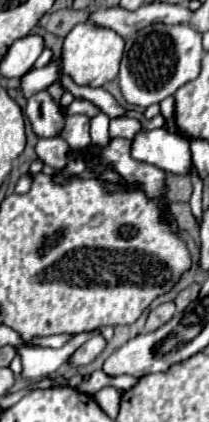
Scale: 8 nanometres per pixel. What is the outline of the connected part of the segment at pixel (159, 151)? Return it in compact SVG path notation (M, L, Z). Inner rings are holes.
M164 127L152 131L138 131L132 139L130 153L136 161L150 163L160 167L162 171L172 171L178 175L188 173L192 165L188 139L168 133L168 129Z

